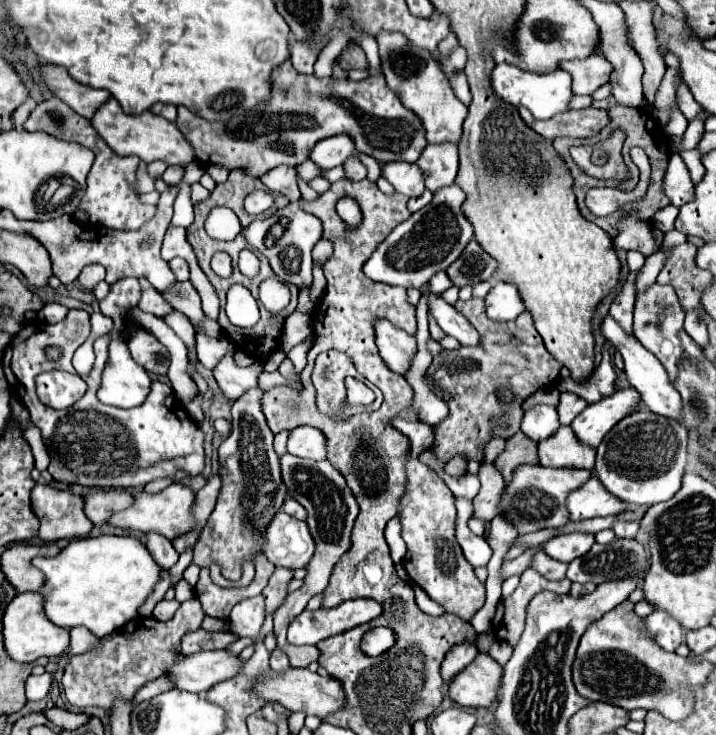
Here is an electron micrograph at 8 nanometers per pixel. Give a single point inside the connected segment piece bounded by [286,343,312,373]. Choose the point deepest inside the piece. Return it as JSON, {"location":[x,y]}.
{"location":[298,355]}

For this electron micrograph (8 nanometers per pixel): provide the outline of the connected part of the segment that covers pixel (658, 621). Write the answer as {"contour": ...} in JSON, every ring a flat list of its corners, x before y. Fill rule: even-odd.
{"contour":[[656,609,646,617,646,629,650,637,654,637,656,643,666,651,674,651,682,643,682,625,662,609]]}

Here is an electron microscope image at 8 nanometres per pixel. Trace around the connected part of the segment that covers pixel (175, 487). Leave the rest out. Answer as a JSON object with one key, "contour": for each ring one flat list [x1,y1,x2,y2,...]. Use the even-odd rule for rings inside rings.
{"contour":[[172,483,170,487,158,491,158,493,146,493,146,491,138,491,134,495,134,505,112,515,112,519,108,521,110,525,114,527,122,527,122,529,136,529,136,531,142,531,142,533,148,533,148,531,156,531,164,537,168,537,170,541,196,529,198,521,192,513,192,507,194,507,194,501,196,501,196,493,184,485,184,483]]}

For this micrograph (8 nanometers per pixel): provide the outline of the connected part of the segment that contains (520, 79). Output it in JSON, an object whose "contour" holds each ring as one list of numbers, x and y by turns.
{"contour":[[500,63,492,71,492,87,500,99,512,105,524,105,530,109,530,113,536,119,550,119,558,113,564,113,570,109,570,101,574,97,572,93,572,77,566,71,554,71,546,75,536,75,530,71,522,71,516,65,510,63]]}

